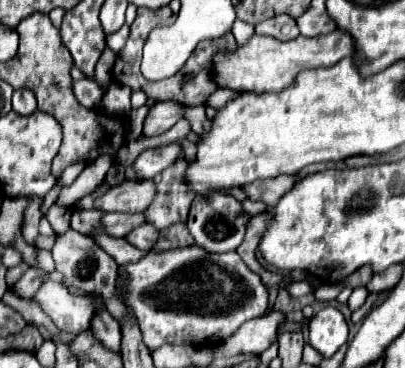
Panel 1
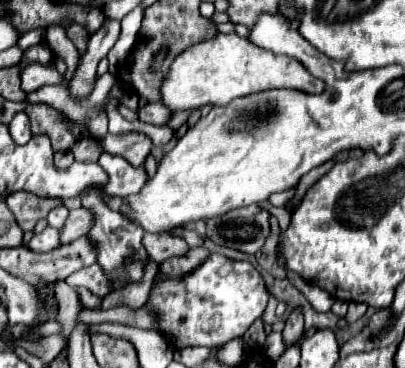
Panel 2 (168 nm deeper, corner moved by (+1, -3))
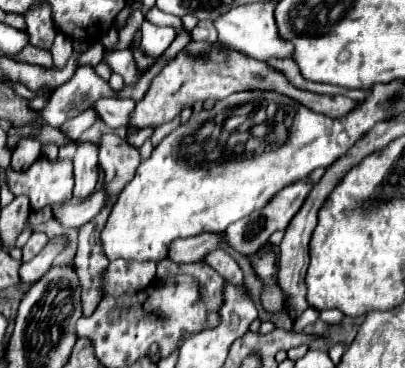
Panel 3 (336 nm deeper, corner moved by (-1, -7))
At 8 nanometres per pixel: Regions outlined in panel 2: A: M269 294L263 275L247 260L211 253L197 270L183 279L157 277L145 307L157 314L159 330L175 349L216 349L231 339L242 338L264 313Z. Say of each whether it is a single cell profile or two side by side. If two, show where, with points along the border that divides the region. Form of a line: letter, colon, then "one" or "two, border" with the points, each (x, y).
A: one

